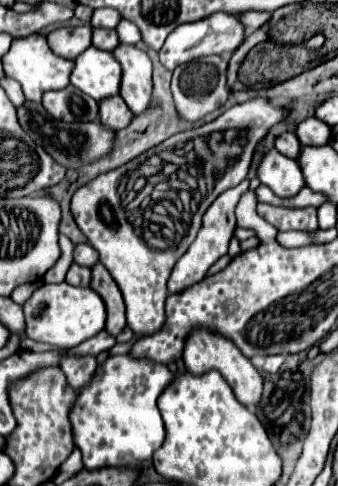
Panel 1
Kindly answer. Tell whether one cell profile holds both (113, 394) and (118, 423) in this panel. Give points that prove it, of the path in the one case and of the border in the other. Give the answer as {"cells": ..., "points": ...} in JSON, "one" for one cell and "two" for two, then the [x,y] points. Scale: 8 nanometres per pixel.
{"cells":"one","points":[[118,409]]}

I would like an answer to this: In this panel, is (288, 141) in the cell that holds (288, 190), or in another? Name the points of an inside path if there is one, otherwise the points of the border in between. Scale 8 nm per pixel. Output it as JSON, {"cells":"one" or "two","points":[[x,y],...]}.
{"cells":"two","points":[[274,149],[278,150],[278,152],[280,152],[280,154],[283,154],[285,157],[296,159]]}

